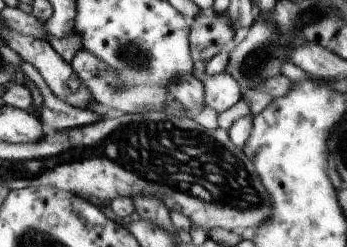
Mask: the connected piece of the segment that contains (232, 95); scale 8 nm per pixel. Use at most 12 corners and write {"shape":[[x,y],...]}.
{"shape":[[193,68],[207,105],[218,114],[243,98],[227,70],[217,75]]}

